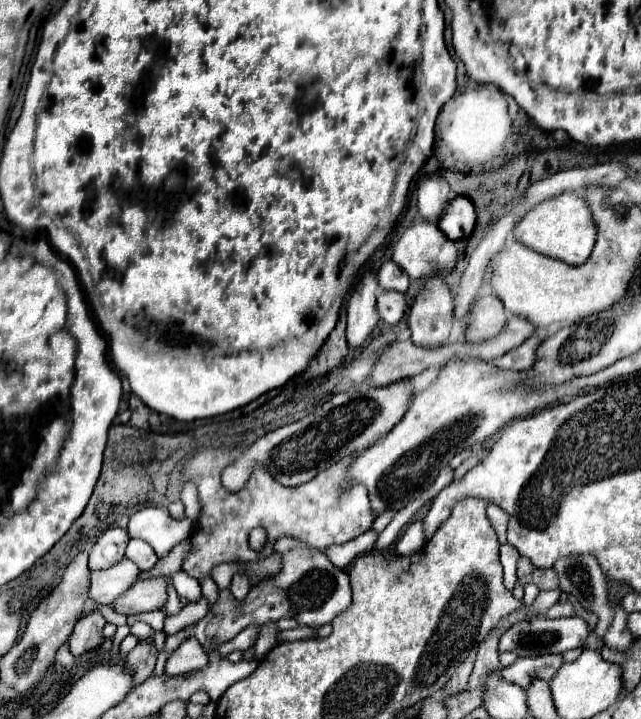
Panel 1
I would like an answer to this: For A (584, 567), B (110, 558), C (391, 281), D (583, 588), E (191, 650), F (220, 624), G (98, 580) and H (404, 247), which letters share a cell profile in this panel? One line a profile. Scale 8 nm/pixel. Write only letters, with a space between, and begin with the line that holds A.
A D
B
C
E
F
G
H

